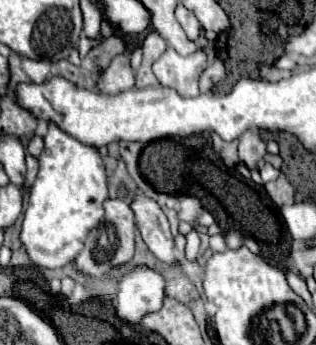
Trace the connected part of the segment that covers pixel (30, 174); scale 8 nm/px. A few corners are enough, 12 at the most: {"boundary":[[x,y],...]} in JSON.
{"boundary":[[27,156],[27,174],[21,190],[29,190],[37,176],[37,160]]}

